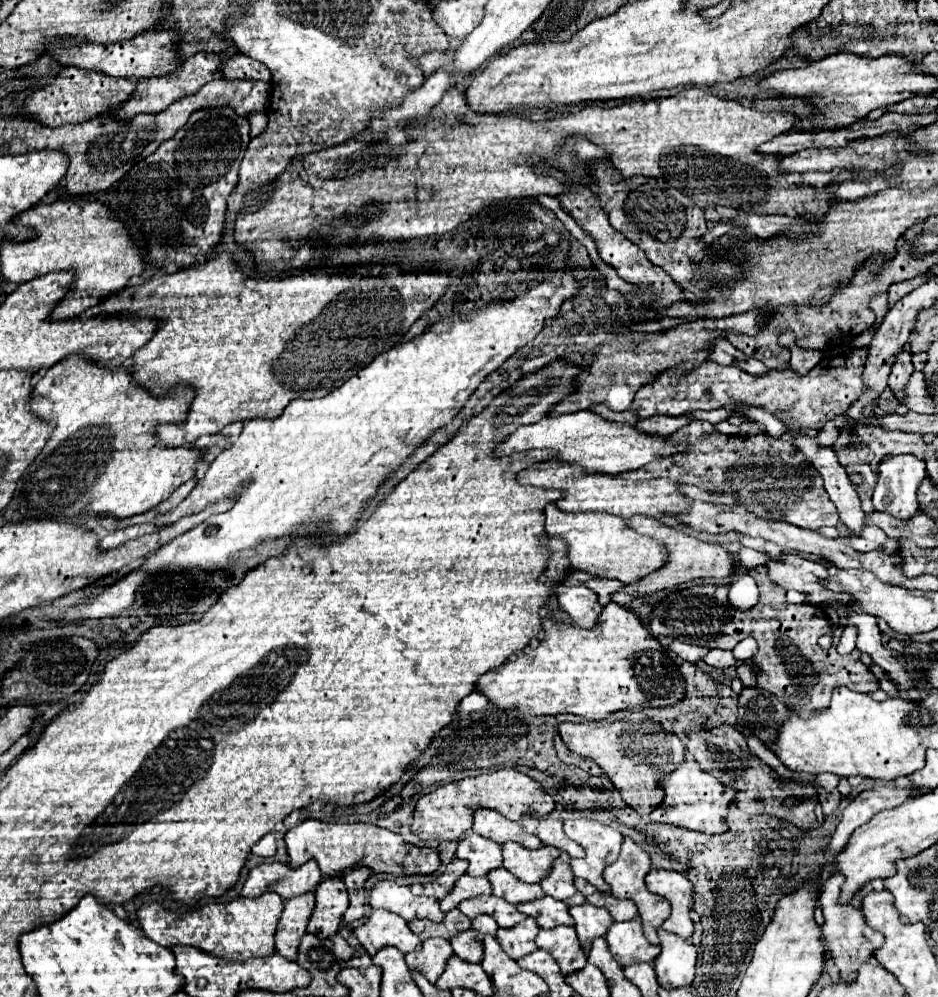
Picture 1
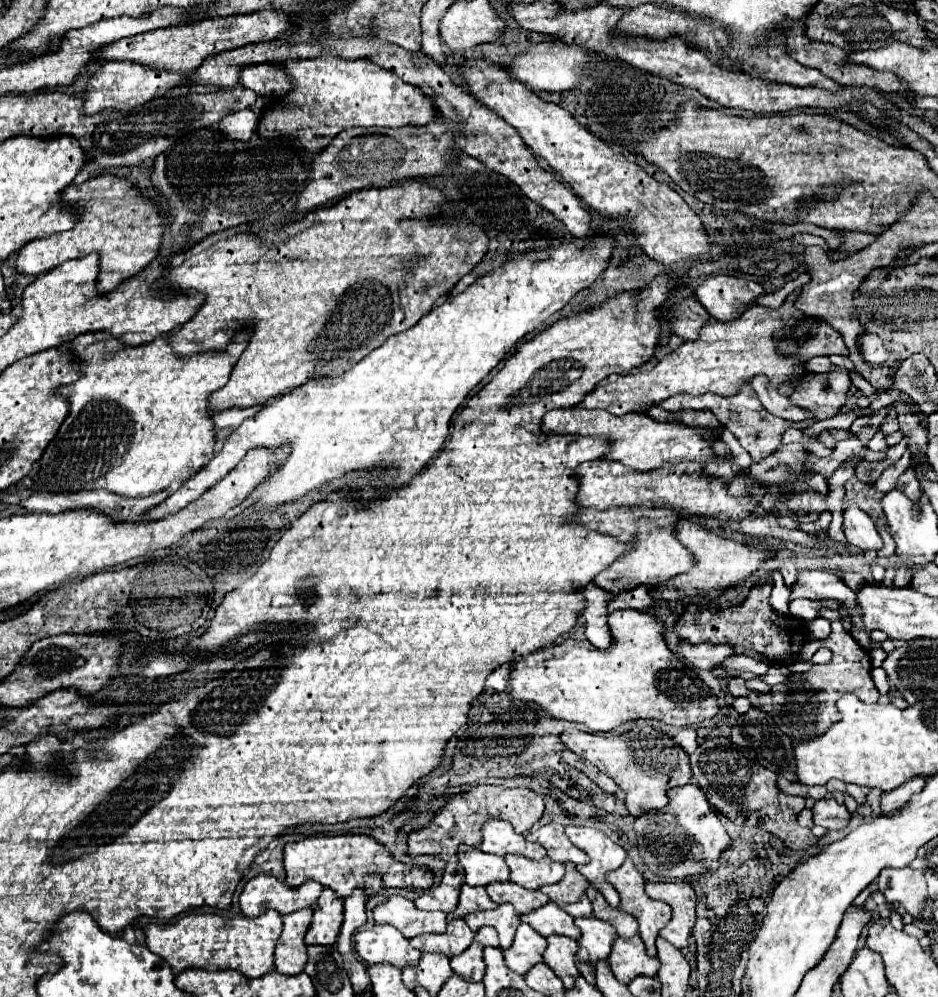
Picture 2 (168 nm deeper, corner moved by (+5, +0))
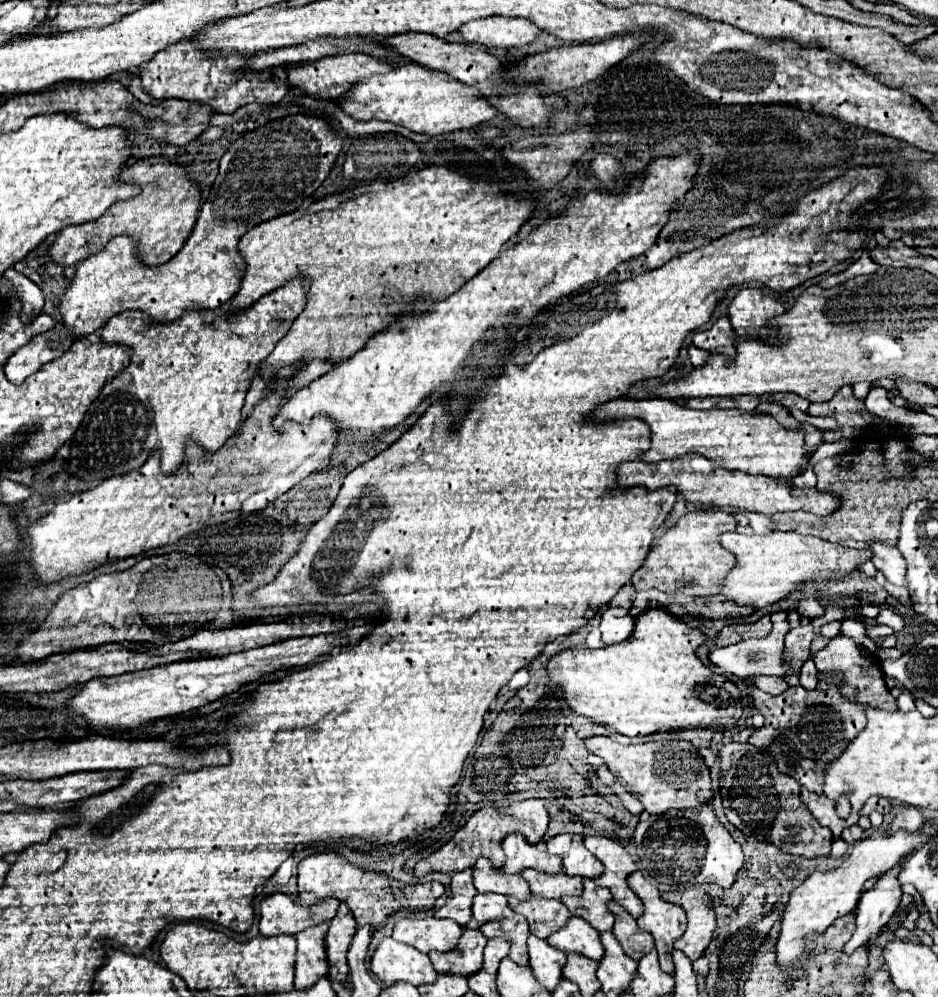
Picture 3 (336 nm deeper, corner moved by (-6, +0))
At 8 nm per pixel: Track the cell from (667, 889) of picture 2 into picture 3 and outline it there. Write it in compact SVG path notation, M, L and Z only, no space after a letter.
M694 887L684 893L678 893L678 891L662 893L662 899L680 905L686 911L688 929L684 931L684 935L680 939L676 939L674 947L684 951L690 961L696 961L708 947L708 943L712 939L712 931L716 927L710 897L704 893L704 889Z

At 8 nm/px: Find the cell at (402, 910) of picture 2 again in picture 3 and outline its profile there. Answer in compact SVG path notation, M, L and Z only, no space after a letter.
M414 915L400 917L392 933L396 941L418 947L422 953L428 953L432 949L450 951L456 947L460 935L462 927L450 919L414 917Z

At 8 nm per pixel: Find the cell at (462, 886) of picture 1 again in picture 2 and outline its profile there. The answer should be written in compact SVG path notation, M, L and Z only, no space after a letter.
M463 885L461 887L461 895L459 895L459 907L457 911L453 911L451 915L447 915L447 921L455 921L455 919L463 919L465 915L473 913L473 911L483 911L483 909L495 909L497 903L493 903L485 891L485 887L471 887L471 885Z

